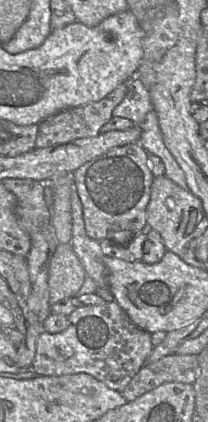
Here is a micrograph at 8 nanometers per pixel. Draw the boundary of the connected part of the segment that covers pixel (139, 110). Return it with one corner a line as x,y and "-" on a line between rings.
134,76
127,82
125,98
118,104
112,113
112,117
122,117
131,120
135,126
139,126
146,115
153,110
153,104
148,89

